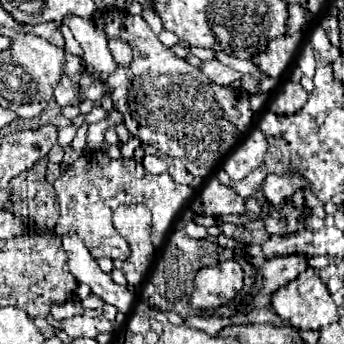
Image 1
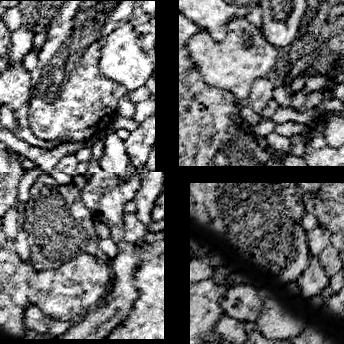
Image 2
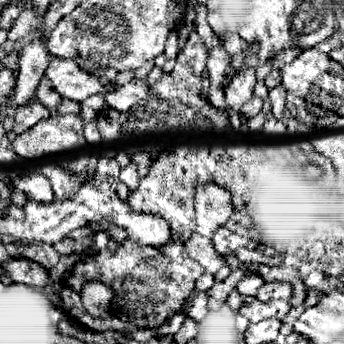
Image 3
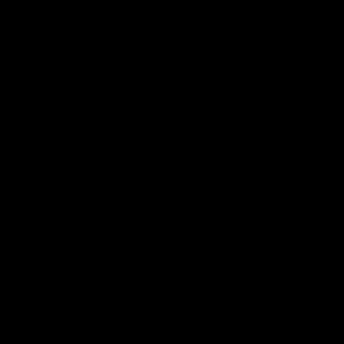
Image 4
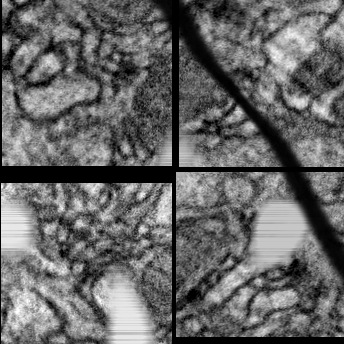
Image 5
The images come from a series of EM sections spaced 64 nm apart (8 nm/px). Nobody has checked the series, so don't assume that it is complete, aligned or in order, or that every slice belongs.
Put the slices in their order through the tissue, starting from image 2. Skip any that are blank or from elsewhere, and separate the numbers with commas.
2, 5, 1, 3

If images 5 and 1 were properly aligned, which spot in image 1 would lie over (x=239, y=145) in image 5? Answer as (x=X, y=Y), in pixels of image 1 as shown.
(x=127, y=171)

